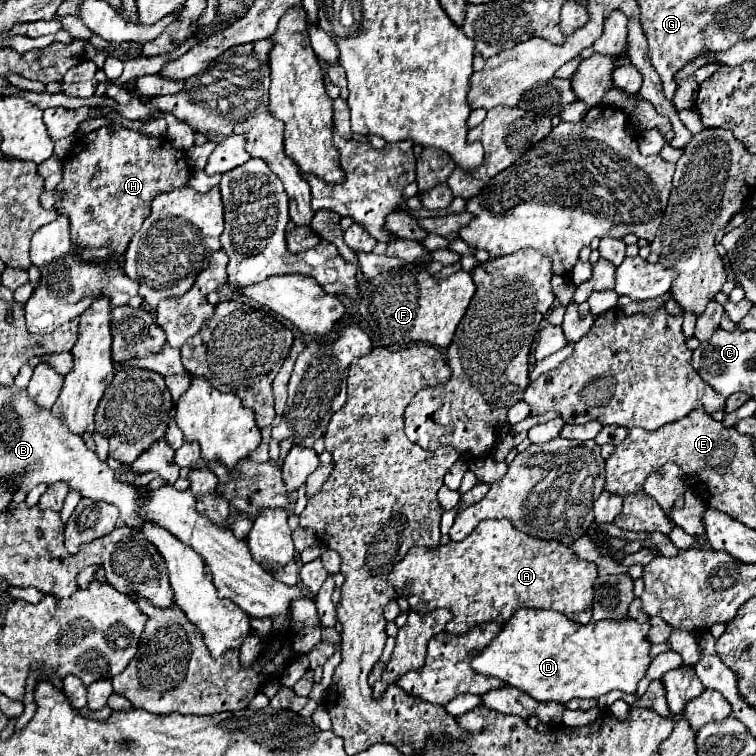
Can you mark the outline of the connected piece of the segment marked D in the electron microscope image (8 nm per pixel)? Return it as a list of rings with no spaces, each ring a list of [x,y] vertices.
[[[520,608],[514,616],[504,624],[502,632],[482,650],[474,660],[472,668],[478,674],[500,678],[502,682],[528,692],[534,700],[540,702],[560,702],[566,704],[572,698],[600,698],[610,690],[622,692],[636,692],[638,682],[646,676],[646,670],[652,662],[650,658],[650,640],[648,640],[650,622],[638,622],[634,618],[618,620],[598,620],[588,624],[576,624],[568,620],[564,614],[554,610],[534,610],[534,608]]]

